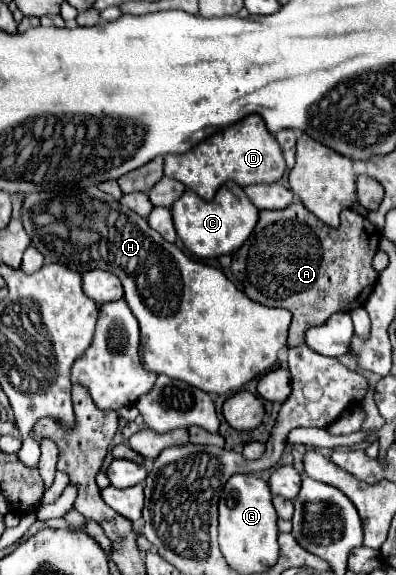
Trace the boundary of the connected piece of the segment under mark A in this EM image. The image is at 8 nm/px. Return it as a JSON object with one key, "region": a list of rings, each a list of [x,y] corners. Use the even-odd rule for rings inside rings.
{"region":[[[300,201],[288,205],[280,211],[260,211],[260,221],[250,235],[250,239],[232,255],[232,275],[244,285],[244,293],[266,307],[284,307],[292,313],[292,323],[288,331],[288,347],[304,345],[304,333],[310,327],[322,325],[330,315],[338,311],[352,311],[364,307],[374,283],[380,273],[372,267],[374,253],[378,251],[380,233],[378,229],[360,213],[344,209],[340,213],[340,227],[330,229],[318,217],[314,217]]]}

